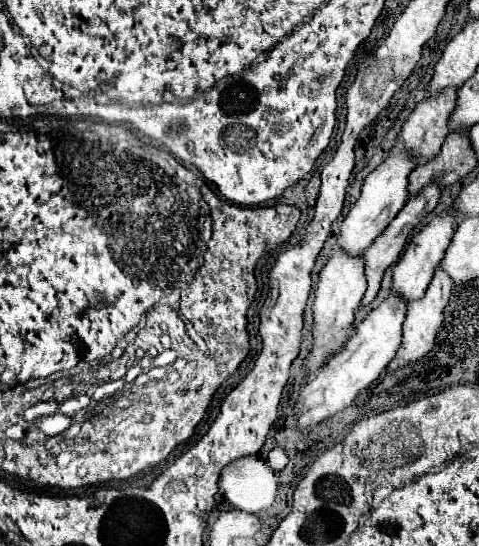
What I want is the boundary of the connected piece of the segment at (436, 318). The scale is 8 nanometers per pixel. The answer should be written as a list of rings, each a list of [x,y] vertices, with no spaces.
[[[438,267],[434,271],[434,277],[432,277],[424,297],[420,297],[418,301],[410,301],[408,303],[408,317],[404,321],[402,347],[398,349],[396,357],[390,361],[388,371],[394,371],[398,367],[404,367],[404,365],[424,357],[434,347],[434,337],[436,337],[436,331],[442,325],[442,311],[444,311],[444,307],[446,307],[446,303],[450,299],[450,291],[452,291],[452,281],[450,281],[450,277],[446,277],[446,271],[442,271],[442,267]]]

